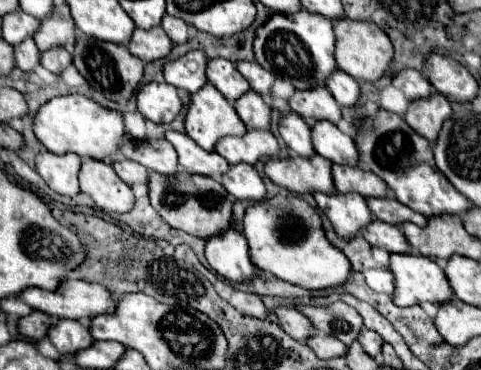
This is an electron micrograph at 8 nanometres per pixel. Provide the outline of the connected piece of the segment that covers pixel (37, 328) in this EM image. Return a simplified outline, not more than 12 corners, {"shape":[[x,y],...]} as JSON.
{"shape":[[42,311],[20,319],[20,333],[42,341],[54,317]]}

